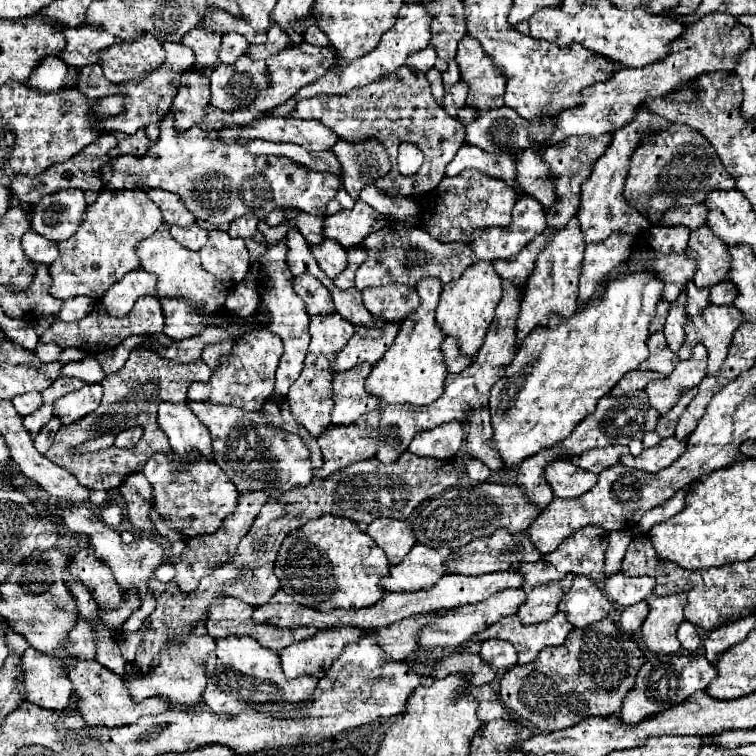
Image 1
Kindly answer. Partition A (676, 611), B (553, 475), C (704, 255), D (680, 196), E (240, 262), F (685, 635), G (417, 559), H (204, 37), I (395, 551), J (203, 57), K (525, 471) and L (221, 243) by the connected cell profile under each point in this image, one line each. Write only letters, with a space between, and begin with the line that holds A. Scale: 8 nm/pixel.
A
B
C
D
E L
F
G
H J
I
K

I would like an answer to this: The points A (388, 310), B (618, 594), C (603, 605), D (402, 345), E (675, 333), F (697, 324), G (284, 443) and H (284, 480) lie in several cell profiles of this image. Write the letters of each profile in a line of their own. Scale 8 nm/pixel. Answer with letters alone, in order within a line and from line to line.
A
B
C
D
E
F
G H

